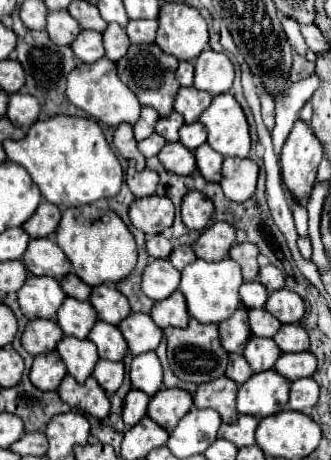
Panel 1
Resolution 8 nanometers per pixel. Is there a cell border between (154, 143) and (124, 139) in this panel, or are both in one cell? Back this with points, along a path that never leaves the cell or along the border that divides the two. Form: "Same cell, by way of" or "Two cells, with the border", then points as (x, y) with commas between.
Two cells, with the border (138, 141), (138, 148), (147, 159)

